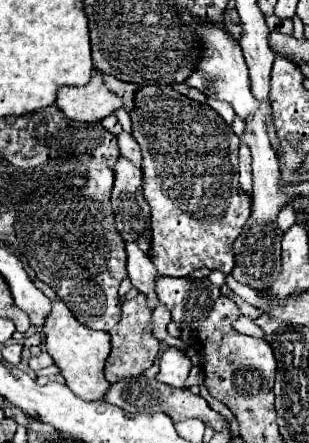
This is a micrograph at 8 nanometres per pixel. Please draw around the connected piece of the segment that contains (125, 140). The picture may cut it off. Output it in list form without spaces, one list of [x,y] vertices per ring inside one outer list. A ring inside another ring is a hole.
[[[122,131],[122,133],[118,135],[118,147],[120,147],[120,153],[122,153],[126,159],[130,159],[136,167],[140,167],[140,161],[142,161],[140,147],[138,147],[136,139],[134,139],[130,133]]]

